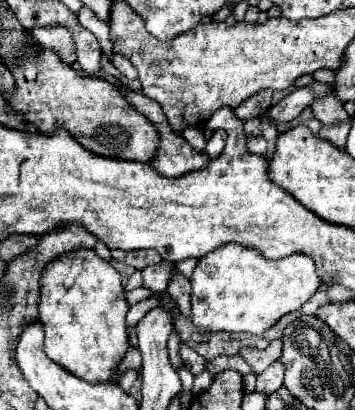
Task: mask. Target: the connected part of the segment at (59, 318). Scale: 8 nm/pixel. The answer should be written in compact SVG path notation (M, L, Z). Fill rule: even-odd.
M74 249L68 253L58 255L50 263L46 263L42 275L40 275L40 301L38 301L38 313L40 321L46 329L44 337L44 351L46 355L68 369L70 373L98 383L98 381L112 381L114 367L122 359L128 347L128 333L126 333L126 295L122 287L120 273L104 259L96 255L94 249Z

